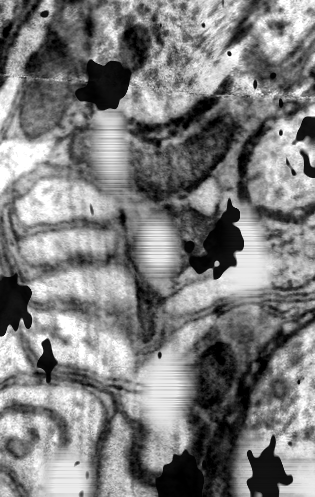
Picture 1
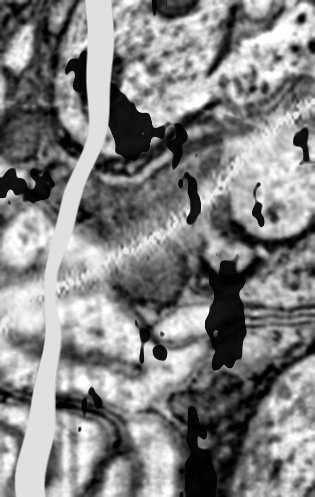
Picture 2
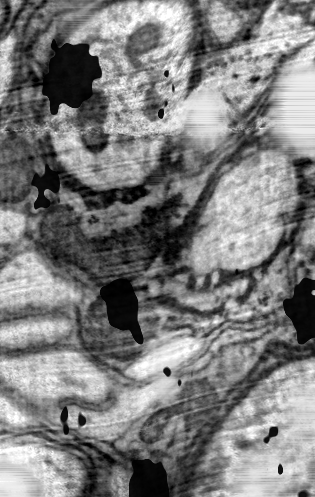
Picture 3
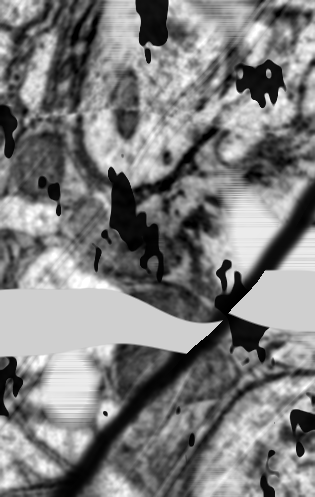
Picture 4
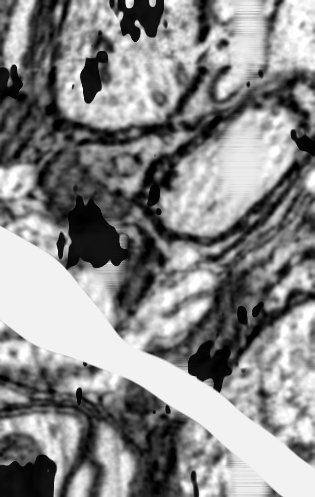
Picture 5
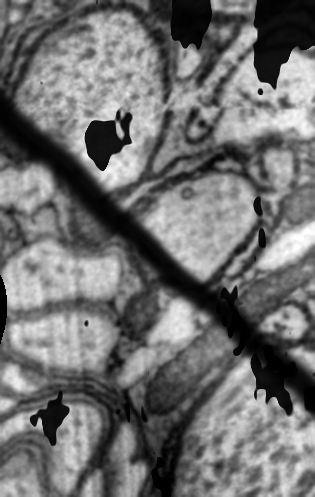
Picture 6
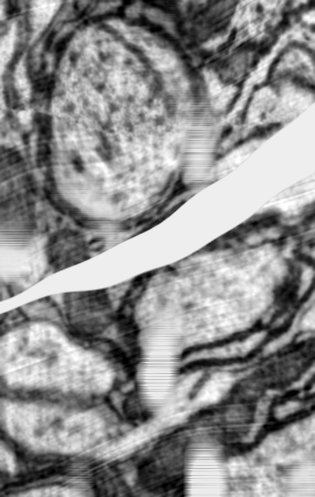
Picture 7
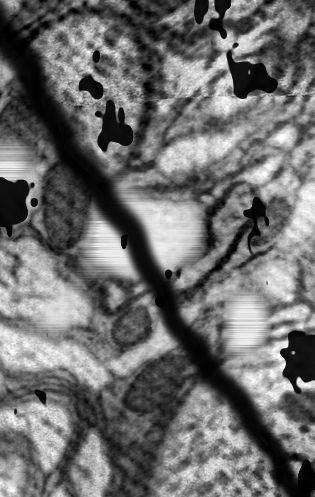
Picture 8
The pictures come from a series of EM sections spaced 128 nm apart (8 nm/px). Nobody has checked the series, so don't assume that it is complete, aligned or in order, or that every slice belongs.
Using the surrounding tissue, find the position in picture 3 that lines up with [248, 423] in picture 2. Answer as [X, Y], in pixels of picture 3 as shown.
[224, 438]

